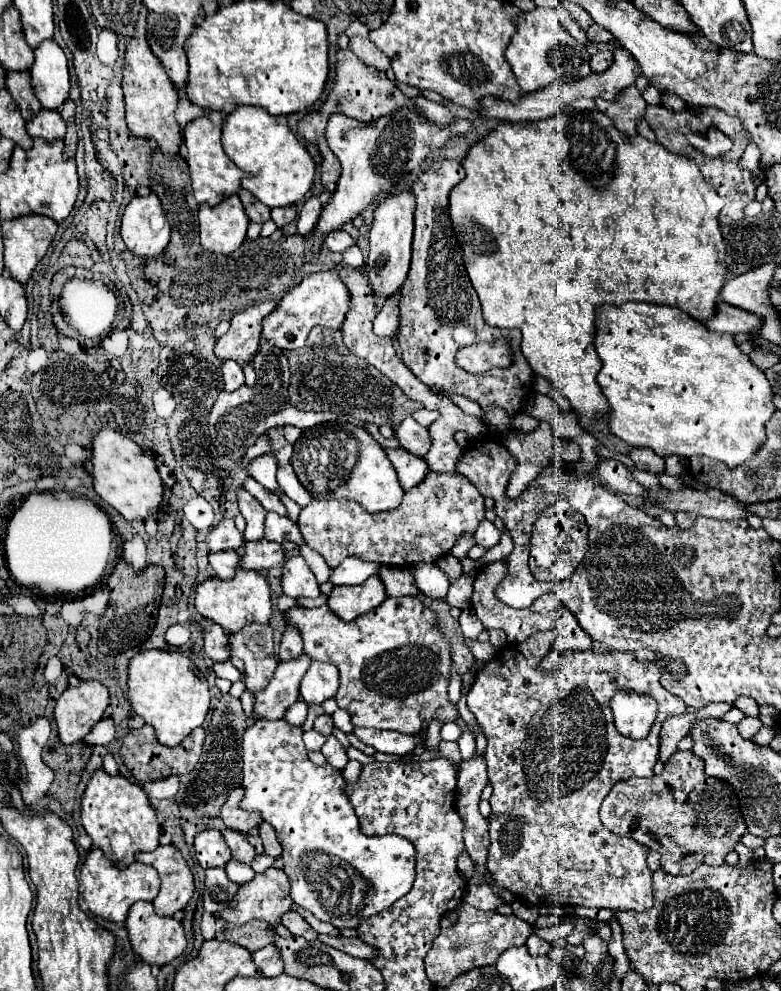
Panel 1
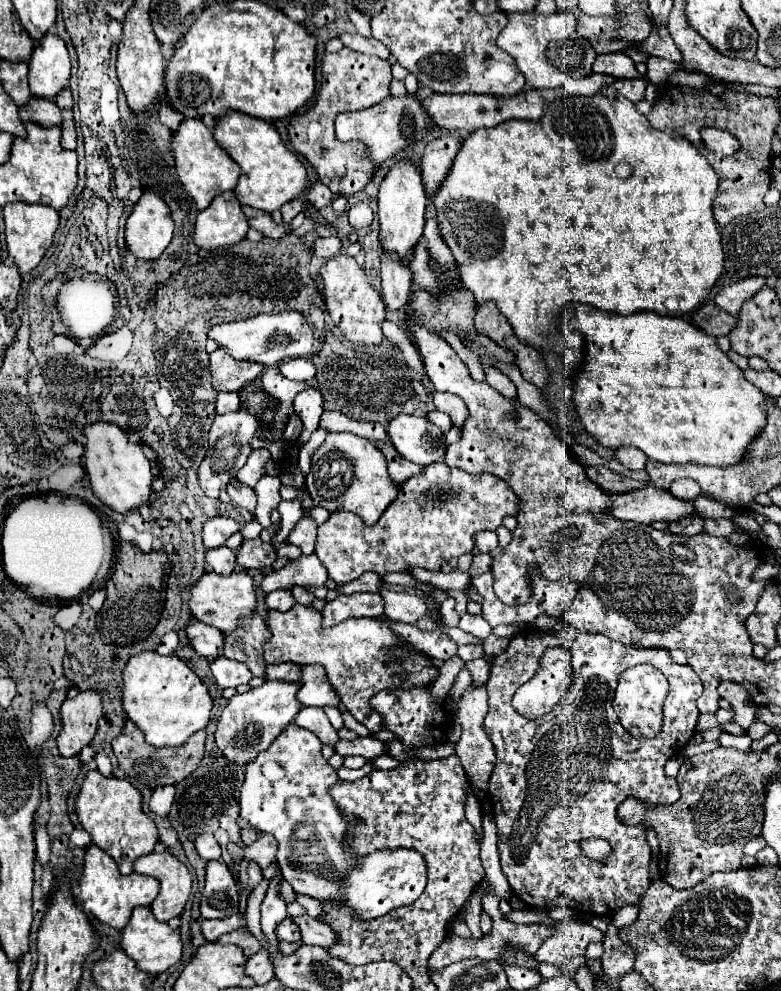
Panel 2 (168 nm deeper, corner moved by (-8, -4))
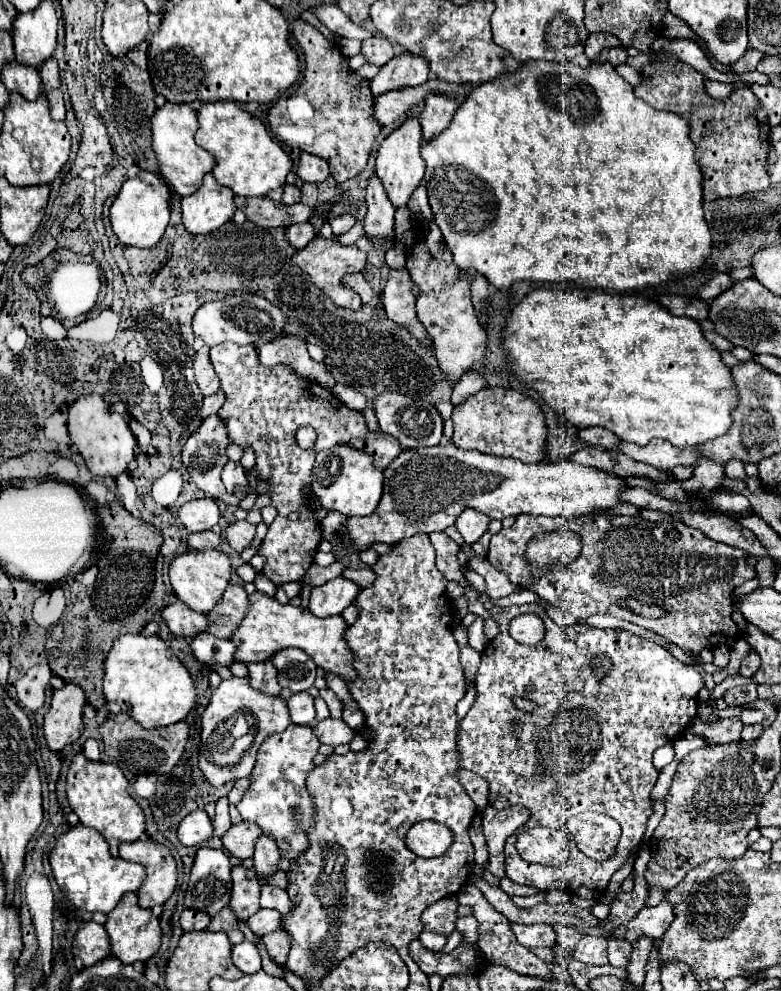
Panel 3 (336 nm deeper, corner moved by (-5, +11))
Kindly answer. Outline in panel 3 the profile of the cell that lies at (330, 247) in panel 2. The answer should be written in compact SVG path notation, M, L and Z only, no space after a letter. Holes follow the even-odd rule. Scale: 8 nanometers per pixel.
M295 223L285 229L285 237L291 247L303 249L315 237L315 231L313 231L311 223Z

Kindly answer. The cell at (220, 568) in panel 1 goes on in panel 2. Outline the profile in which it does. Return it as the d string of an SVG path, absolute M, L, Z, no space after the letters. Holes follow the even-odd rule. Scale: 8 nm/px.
M226 546L224 548L214 548L214 550L206 552L206 564L216 574L228 576L236 568L236 554L230 548L226 548Z

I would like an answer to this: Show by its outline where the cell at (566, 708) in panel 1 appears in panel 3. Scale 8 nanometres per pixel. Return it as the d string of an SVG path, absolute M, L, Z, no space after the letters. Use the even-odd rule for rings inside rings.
M537 603L505 607L503 611L495 613L493 619L499 625L499 635L491 639L483 651L483 659L475 675L477 701L457 727L457 763L487 781L491 807L505 809L511 805L523 805L531 809L531 819L505 841L505 857L509 859L505 859L505 869L507 877L513 883L535 887L541 891L577 891L579 887L587 887L601 893L607 887L611 875L621 867L621 863L631 855L631 851L641 843L645 835L647 819L653 813L649 797L659 777L659 771L653 767L651 761L653 751L681 735L691 719L697 715L697 695L705 687L705 681L695 669L683 665L667 649L653 641L647 641L623 629L595 629L585 623L561 627ZM529 611L537 611L547 631L545 639L535 647L513 641L507 631L513 617ZM529 683L535 685L535 693L531 695L525 693L525 687ZM515 697L535 701L535 709L529 713L517 709L513 703ZM553 785L561 785L561 797L553 797ZM581 811L605 813L621 825L623 835L613 857L605 861L591 861L577 847L571 847L569 861L557 869L533 865L517 857L515 841L521 831L535 825L563 825L569 817Z

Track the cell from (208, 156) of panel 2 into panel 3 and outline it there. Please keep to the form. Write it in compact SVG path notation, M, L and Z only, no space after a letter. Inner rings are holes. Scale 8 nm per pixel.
M165 103L151 117L151 139L153 139L153 151L159 161L159 173L181 197L195 193L201 187L203 175L213 169L213 159L209 157L209 153L201 151L201 147L193 141L195 131L197 131L197 113L187 103L183 105Z

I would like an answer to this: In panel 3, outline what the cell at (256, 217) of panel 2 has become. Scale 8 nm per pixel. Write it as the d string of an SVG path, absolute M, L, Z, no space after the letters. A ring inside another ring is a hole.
M235 197L235 205L247 215L247 221L261 227L289 227L293 223L303 223L319 212L318 208L305 203L295 203L289 207L269 197Z

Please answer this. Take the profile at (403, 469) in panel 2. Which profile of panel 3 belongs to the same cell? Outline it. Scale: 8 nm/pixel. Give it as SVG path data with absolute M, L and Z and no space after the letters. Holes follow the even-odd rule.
M221 343L211 347L211 365L221 381L221 391L225 393L225 403L219 409L217 417L221 419L221 423L225 425L229 439L239 445L241 449L251 447L255 453L255 467L251 471L245 471L249 487L255 491L259 481L265 481L269 485L267 495L271 497L271 505L277 509L277 517L275 521L269 525L267 535L263 539L263 543L257 549L257 555L265 557L265 567L263 567L263 575L267 579L271 579L275 585L287 583L287 581L299 581L305 571L309 569L309 565L313 563L313 557L317 553L317 547L323 539L321 535L321 525L315 519L315 507L313 507L313 497L311 493L303 493L305 487L311 487L311 469L315 463L315 455L319 451L327 451L333 449L333 445L349 445L355 447L359 451L365 451L373 457L373 465L377 469L385 469L393 457L397 457L397 453L401 451L401 445L397 445L397 441L393 441L391 437L385 437L385 433L371 433L367 429L365 417L359 411L349 409L347 405L343 405L329 389L321 387L315 381L309 381L305 377L299 377L291 365L277 365L277 367L265 367L259 361L259 351L255 345L235 345L235 343ZM303 425L311 425L317 431L317 443L313 449L301 449L295 441L295 431Z

